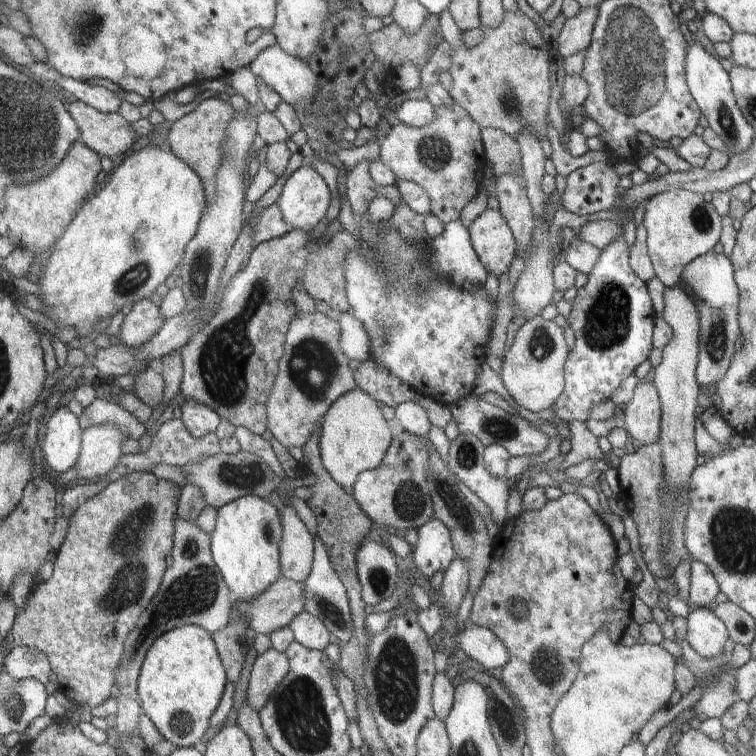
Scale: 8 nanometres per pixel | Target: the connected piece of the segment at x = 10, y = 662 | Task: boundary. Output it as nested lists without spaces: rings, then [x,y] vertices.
[[[13,645],[7,650],[3,660],[2,672],[7,671],[10,678],[21,681],[35,678],[46,684],[50,680],[50,663],[46,654],[36,648]]]

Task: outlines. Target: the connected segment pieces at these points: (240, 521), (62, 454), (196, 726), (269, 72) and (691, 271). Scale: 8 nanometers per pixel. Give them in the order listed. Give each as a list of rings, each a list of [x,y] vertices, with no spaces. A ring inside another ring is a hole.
[[[246,495],[218,509],[215,530],[210,535],[212,558],[234,599],[252,602],[283,577],[280,568],[282,533],[278,509],[259,496]]]
[[[68,406],[58,407],[47,422],[42,451],[47,464],[56,472],[76,466],[82,446],[83,430]]]
[[[186,625],[165,632],[150,646],[140,668],[136,688],[140,708],[175,748],[194,747],[209,728],[228,676],[211,634]]]
[[[280,44],[264,48],[249,66],[254,76],[280,94],[290,106],[310,106],[318,86],[317,76],[307,62],[284,52]]]
[[[707,252],[694,258],[690,264],[684,266],[681,274],[682,290],[692,298],[698,314],[700,314],[700,340],[696,380],[700,390],[705,392],[705,387],[710,384],[718,384],[735,353],[734,344],[740,338],[738,328],[738,302],[740,302],[740,290],[734,280],[734,266],[724,253]]]

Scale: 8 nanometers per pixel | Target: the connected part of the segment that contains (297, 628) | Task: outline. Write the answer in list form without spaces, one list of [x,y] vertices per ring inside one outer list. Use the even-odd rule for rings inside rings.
[[[306,611],[298,614],[287,627],[292,630],[295,641],[310,650],[324,651],[324,648],[333,641],[326,626]]]

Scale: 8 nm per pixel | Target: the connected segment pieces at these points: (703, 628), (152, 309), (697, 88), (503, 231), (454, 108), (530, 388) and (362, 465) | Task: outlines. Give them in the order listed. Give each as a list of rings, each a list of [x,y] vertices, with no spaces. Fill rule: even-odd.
[[[692,607],[687,616],[686,640],[702,658],[716,658],[728,640],[724,623],[716,618],[711,607]]]
[[[142,299],[132,305],[128,314],[122,320],[118,338],[128,348],[141,348],[165,323],[160,307],[153,301]]]
[[[698,39],[690,42],[690,44],[688,43],[688,52],[686,52],[686,82],[698,108],[700,108],[700,112],[704,114],[706,122],[714,130],[721,144],[728,146],[732,156],[744,154],[752,146],[755,130],[746,122],[746,118],[742,116],[742,112],[740,112],[740,108],[736,104],[728,72],[722,68],[719,58],[712,56],[698,42]]]
[[[499,209],[485,210],[467,228],[472,248],[488,274],[508,274],[515,259],[516,241]]]
[[[458,102],[450,106],[438,106],[434,108],[434,114],[436,120],[428,126],[414,127],[400,122],[391,126],[390,132],[379,142],[378,159],[395,174],[397,179],[412,181],[422,186],[430,199],[430,213],[444,224],[448,224],[460,218],[464,206],[471,202],[482,188],[488,160],[484,156],[481,126],[472,120],[468,111]]]
[[[541,315],[527,319],[515,335],[509,352],[503,358],[500,376],[506,390],[518,408],[531,417],[550,408],[564,392],[564,364],[568,358],[568,343],[563,328]]]
[[[363,390],[343,394],[328,408],[320,424],[320,456],[328,474],[343,488],[354,486],[362,472],[376,470],[392,442],[388,421],[376,401]]]

